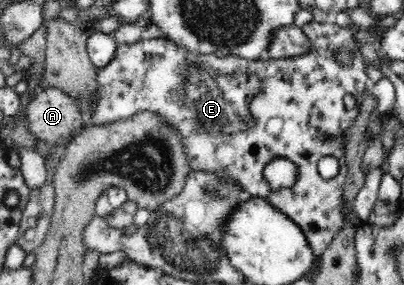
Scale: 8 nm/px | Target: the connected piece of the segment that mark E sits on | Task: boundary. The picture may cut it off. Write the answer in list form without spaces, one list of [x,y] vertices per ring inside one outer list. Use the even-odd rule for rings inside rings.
[[[312,20],[302,26],[302,30],[312,40],[314,49],[290,59],[282,57],[247,61],[212,58],[176,47],[165,37],[141,38],[136,43],[119,44],[112,61],[104,67],[95,68],[97,84],[93,93],[90,93],[90,101],[86,101],[91,109],[82,114],[83,125],[106,126],[116,121],[129,120],[144,111],[160,113],[170,124],[181,130],[186,152],[189,153],[190,169],[210,170],[220,177],[240,180],[254,198],[265,199],[298,224],[306,234],[314,254],[322,255],[343,224],[340,196],[347,176],[347,165],[338,137],[341,137],[344,130],[350,129],[353,121],[359,117],[365,83],[368,82],[367,61],[354,38],[358,27],[353,23],[349,27],[340,27],[333,20],[325,23]],[[336,53],[348,53],[350,63],[336,63]],[[324,134],[330,134],[332,139],[325,141]],[[326,155],[333,155],[339,163],[339,172],[331,179],[324,179],[318,174],[318,163]],[[274,159],[285,159],[296,166],[297,174],[290,187],[272,188],[264,178],[266,165]]]

